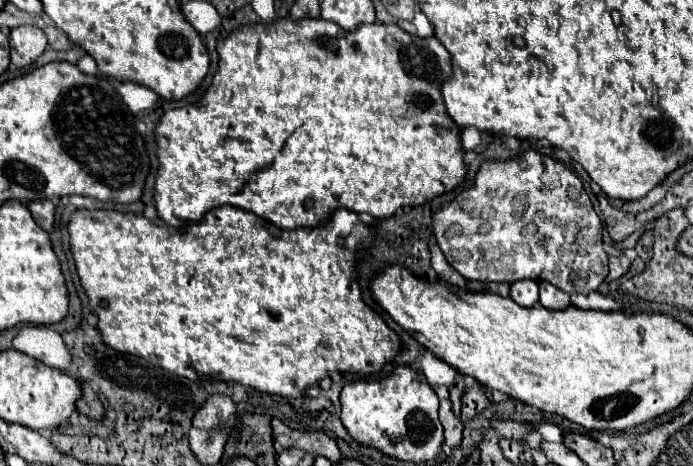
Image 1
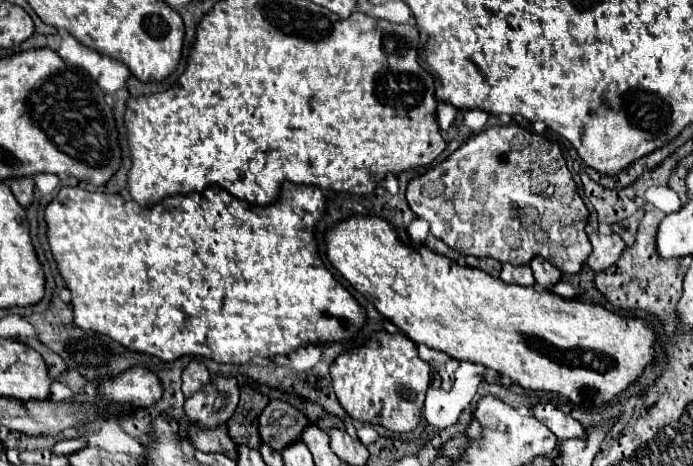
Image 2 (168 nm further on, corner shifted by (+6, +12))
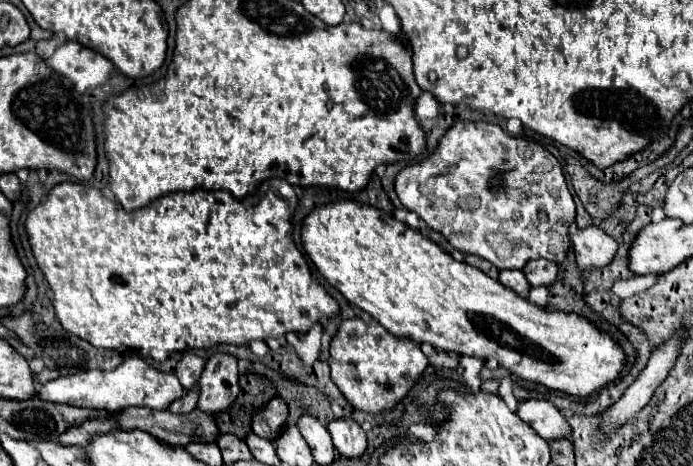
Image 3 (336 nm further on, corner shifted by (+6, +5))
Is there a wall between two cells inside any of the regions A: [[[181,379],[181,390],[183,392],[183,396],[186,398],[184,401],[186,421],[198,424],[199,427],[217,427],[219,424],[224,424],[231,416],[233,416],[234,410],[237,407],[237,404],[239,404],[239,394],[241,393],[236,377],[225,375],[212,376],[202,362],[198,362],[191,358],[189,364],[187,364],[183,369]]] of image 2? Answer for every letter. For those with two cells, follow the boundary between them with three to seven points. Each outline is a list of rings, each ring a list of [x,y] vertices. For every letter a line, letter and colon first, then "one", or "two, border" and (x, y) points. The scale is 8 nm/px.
A: two, border (212, 376), (208, 382), (186, 398)

